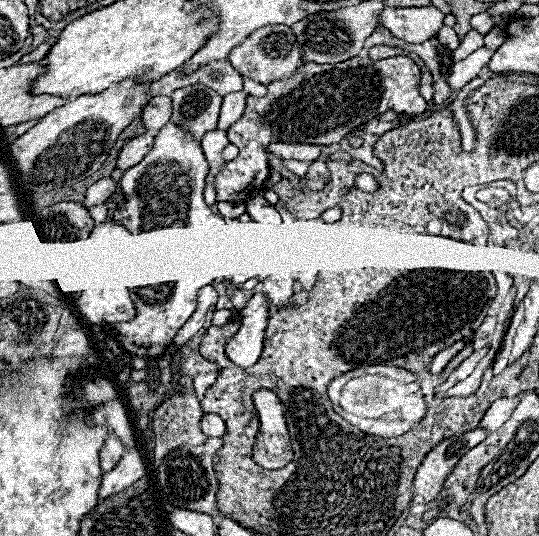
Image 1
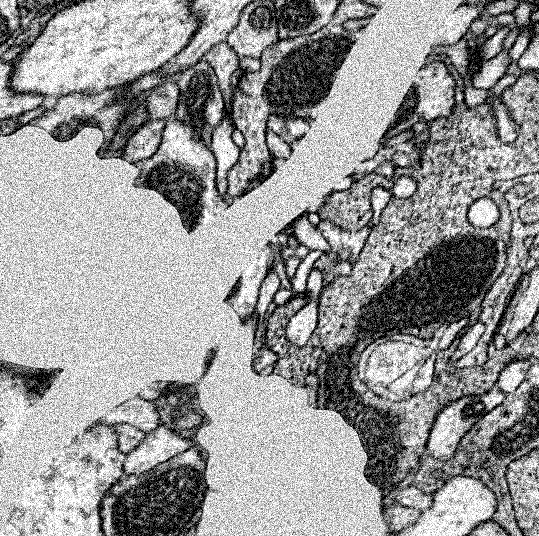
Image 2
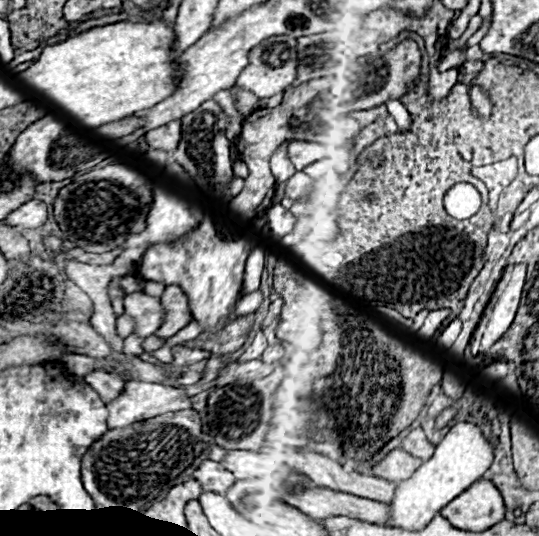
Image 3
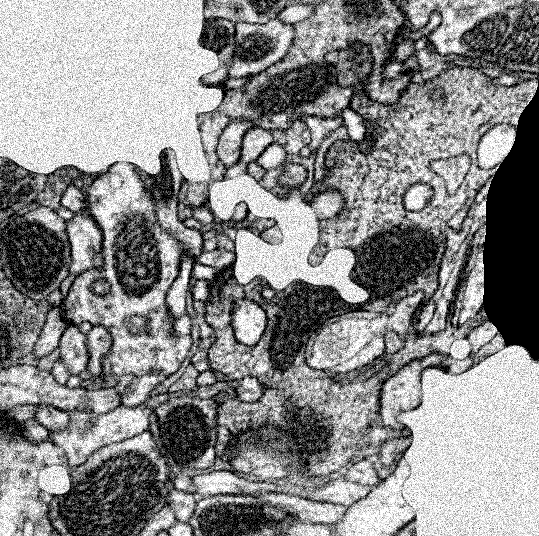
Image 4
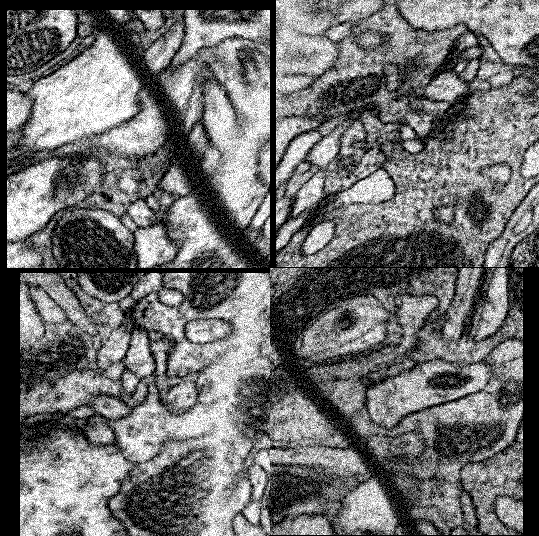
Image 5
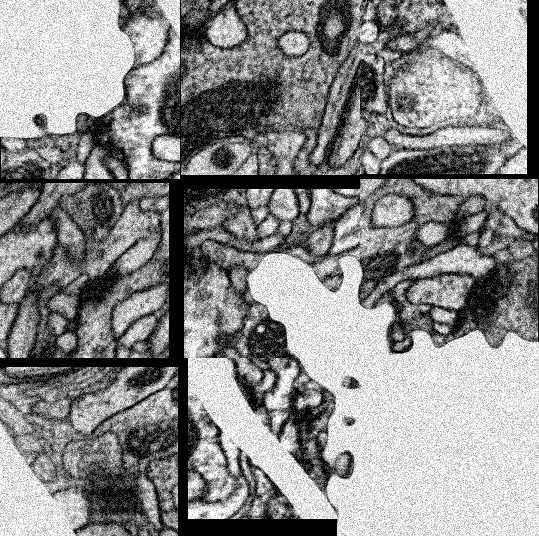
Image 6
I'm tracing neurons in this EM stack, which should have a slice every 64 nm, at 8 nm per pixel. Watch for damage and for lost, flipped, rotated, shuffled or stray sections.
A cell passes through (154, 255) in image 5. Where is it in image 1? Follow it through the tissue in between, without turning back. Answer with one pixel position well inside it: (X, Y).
(105, 302)

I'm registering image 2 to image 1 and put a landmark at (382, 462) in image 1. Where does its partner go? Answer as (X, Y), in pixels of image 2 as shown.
(393, 424)

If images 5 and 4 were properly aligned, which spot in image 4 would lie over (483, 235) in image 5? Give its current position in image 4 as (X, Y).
(446, 227)

